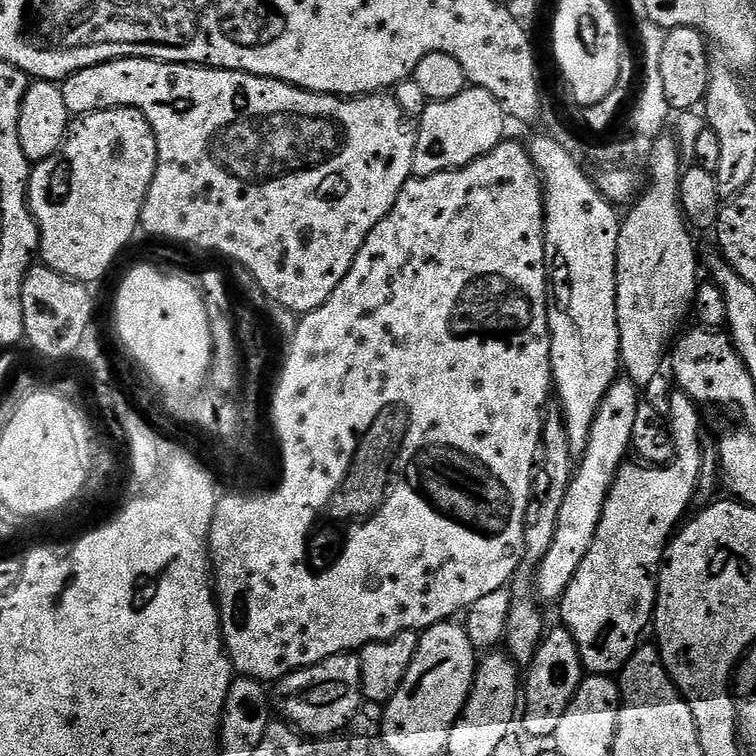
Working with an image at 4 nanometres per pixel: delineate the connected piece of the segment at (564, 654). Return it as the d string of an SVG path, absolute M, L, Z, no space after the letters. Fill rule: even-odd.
M563 626L549 627L534 654L532 663L527 665L526 675L522 680L522 716L524 712L525 728L523 731L529 737L530 735L555 737L562 722L562 714L566 714L585 675L586 669L584 663L580 661L580 651L572 633Z

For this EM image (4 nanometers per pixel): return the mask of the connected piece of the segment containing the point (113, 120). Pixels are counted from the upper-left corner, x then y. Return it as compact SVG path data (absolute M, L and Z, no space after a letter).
M107 108L101 112L88 112L84 116L77 116L68 125L68 136L62 142L62 146L50 158L39 161L32 168L32 177L28 179L28 206L36 217L36 224L40 228L39 259L50 270L62 274L66 278L76 280L80 284L95 285L95 280L100 280L112 268L112 263L120 256L120 251L132 240L132 235L140 228L140 211L144 205L146 194L150 190L150 182L154 182L156 163L158 162L158 146L156 135L150 126L150 122L137 108Z

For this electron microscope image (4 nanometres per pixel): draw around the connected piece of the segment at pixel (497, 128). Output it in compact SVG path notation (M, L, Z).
M469 86L462 94L429 103L427 107L415 129L416 153L412 170L417 177L451 172L454 168L466 166L494 150L505 139L506 113L500 100L494 98L490 90Z

